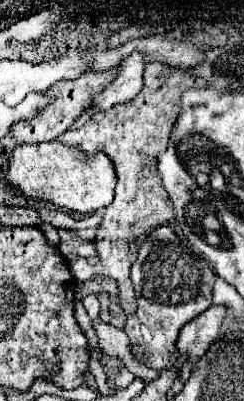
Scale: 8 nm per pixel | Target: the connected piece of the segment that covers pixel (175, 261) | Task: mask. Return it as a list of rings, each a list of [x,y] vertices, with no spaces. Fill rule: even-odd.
[[[158,226],[140,244],[130,278],[138,306],[136,312],[128,316],[124,332],[132,342],[132,352],[136,360],[156,370],[178,368],[178,378],[186,382],[192,370],[192,362],[184,360],[182,366],[176,366],[176,362],[182,358],[176,348],[178,332],[184,324],[188,324],[192,318],[212,306],[216,274],[204,258],[182,246],[180,238],[168,226]]]

